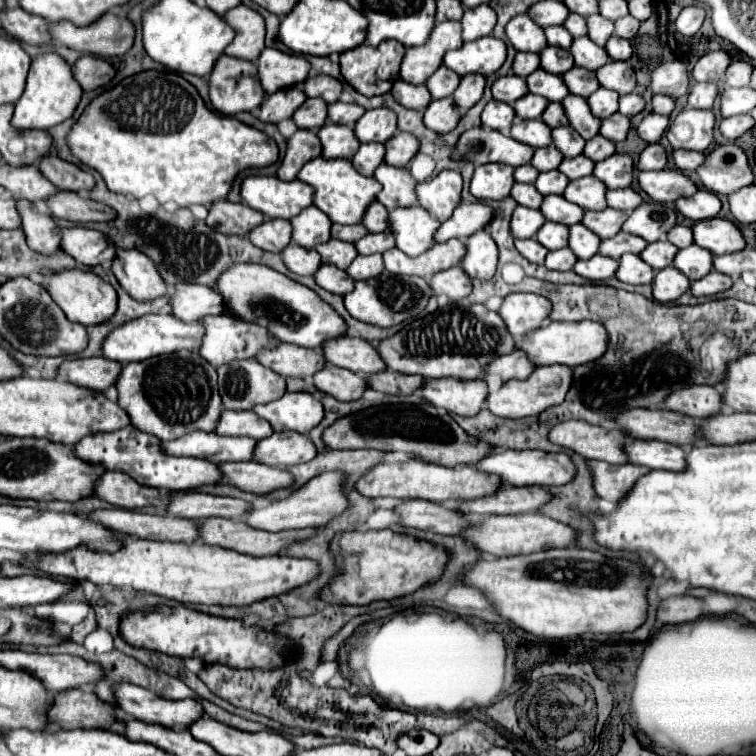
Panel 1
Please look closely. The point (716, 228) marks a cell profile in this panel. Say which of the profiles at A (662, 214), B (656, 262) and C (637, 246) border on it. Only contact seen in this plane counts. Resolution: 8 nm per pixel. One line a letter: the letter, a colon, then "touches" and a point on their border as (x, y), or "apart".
A: apart
B: apart
C: apart

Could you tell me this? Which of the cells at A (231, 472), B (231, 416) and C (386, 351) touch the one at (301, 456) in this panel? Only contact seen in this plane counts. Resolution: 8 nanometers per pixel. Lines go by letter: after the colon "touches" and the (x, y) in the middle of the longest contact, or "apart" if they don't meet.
A: touches (268, 465)
B: touches (265, 437)
C: apart

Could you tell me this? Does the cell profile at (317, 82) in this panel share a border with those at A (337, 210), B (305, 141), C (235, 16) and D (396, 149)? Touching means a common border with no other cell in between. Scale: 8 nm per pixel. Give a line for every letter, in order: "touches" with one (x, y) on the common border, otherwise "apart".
A: apart
B: apart
C: apart
D: apart

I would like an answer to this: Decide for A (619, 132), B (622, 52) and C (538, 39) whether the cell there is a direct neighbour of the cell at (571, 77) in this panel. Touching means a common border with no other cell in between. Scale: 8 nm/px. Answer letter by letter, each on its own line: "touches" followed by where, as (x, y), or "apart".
A: apart
B: apart
C: apart

